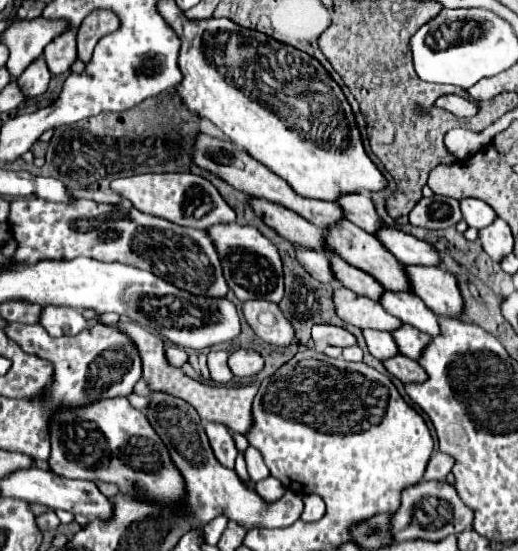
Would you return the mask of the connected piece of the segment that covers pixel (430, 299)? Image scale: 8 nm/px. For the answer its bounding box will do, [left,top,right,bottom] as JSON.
[404,265,464,315]

